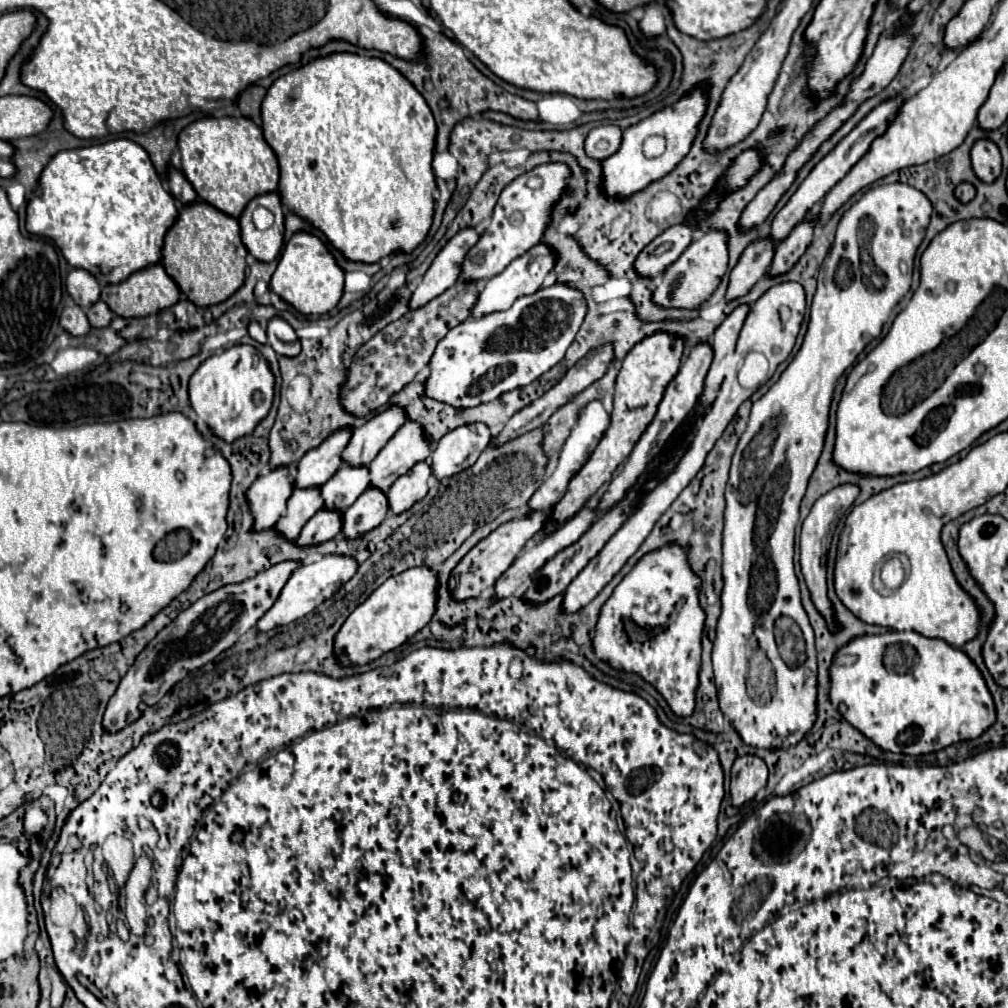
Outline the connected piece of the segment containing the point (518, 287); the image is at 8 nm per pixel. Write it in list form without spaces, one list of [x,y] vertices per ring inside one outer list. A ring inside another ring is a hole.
[[[546,243],[534,245],[526,255],[514,259],[514,263],[510,263],[510,267],[506,267],[502,273],[498,273],[490,281],[486,281],[486,285],[484,285],[480,297],[478,297],[478,303],[474,305],[472,315],[486,315],[486,313],[492,313],[492,311],[504,311],[504,309],[512,307],[512,303],[518,297],[532,295],[534,291],[540,289],[544,277],[554,269],[556,259],[558,259],[558,253],[550,245],[546,245]]]

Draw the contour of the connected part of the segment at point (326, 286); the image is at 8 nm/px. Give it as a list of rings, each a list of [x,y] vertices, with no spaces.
[[[298,231],[286,243],[278,267],[272,275],[270,289],[286,303],[294,305],[302,315],[324,315],[332,311],[344,291],[344,271],[336,263],[326,243],[308,231]]]

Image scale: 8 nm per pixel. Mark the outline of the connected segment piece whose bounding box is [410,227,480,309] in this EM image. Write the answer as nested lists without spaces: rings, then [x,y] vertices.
[[[466,227],[458,231],[442,247],[442,251],[436,255],[426,275],[414,289],[414,295],[410,299],[412,309],[426,305],[428,301],[442,295],[448,287],[452,287],[460,279],[464,257],[478,243],[478,239],[480,239],[480,233],[476,231],[476,227]]]

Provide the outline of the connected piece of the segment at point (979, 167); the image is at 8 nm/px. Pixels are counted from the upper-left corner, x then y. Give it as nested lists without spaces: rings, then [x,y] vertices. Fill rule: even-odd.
[[[978,139],[970,155],[972,155],[972,169],[984,183],[992,183],[1000,175],[1002,159],[1000,159],[1000,149],[994,141]]]

